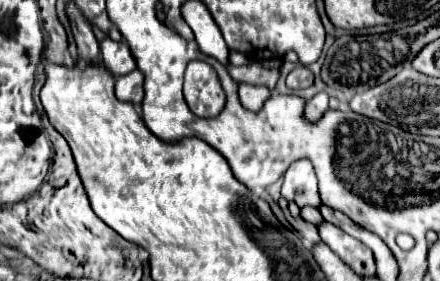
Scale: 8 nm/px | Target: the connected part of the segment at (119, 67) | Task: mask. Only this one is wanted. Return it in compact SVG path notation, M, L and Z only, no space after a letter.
M109 36L101 42L101 60L103 66L113 72L113 76L123 76L137 68L127 42L113 42Z

